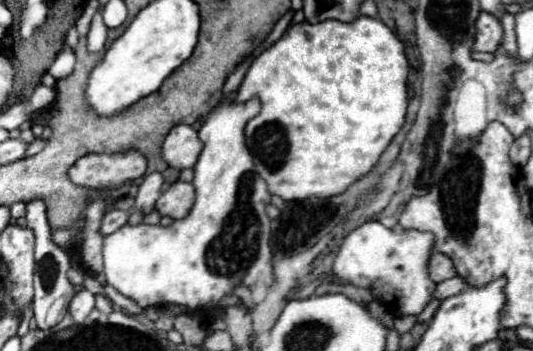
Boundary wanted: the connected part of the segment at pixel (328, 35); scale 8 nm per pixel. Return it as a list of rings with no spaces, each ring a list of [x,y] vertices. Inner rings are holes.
[[[357,16],[353,22],[325,20],[325,22],[317,22],[317,24],[309,24],[309,22],[291,24],[275,44],[271,44],[259,56],[253,58],[253,62],[237,90],[237,96],[235,96],[237,102],[247,102],[253,96],[257,96],[261,100],[261,112],[255,118],[251,118],[245,126],[245,140],[247,140],[247,148],[251,150],[251,154],[255,158],[257,174],[267,182],[269,192],[281,196],[283,200],[305,200],[309,196],[329,198],[329,196],[337,196],[337,194],[345,192],[355,180],[365,176],[377,164],[379,156],[389,146],[391,138],[403,126],[405,112],[407,112],[407,74],[409,74],[409,66],[407,66],[407,58],[403,54],[403,44],[399,42],[399,38],[395,38],[395,34],[391,34],[391,30],[379,18]]]

